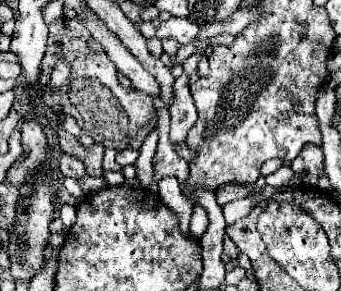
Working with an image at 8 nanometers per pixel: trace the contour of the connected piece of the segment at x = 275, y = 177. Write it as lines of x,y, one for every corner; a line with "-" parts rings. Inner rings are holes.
282,166
273,174
266,176
265,180
269,186
280,187
294,178
298,178
302,182
302,177
294,172
290,166

